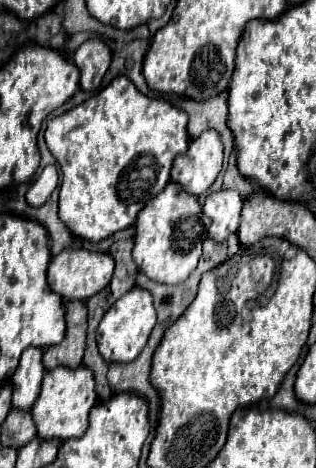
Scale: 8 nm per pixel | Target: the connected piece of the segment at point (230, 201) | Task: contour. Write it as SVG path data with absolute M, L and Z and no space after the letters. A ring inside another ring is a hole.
M233 189L215 191L205 199L203 211L211 219L209 237L213 241L223 243L231 233L237 231L241 207L243 207L243 199L239 191L233 191Z

